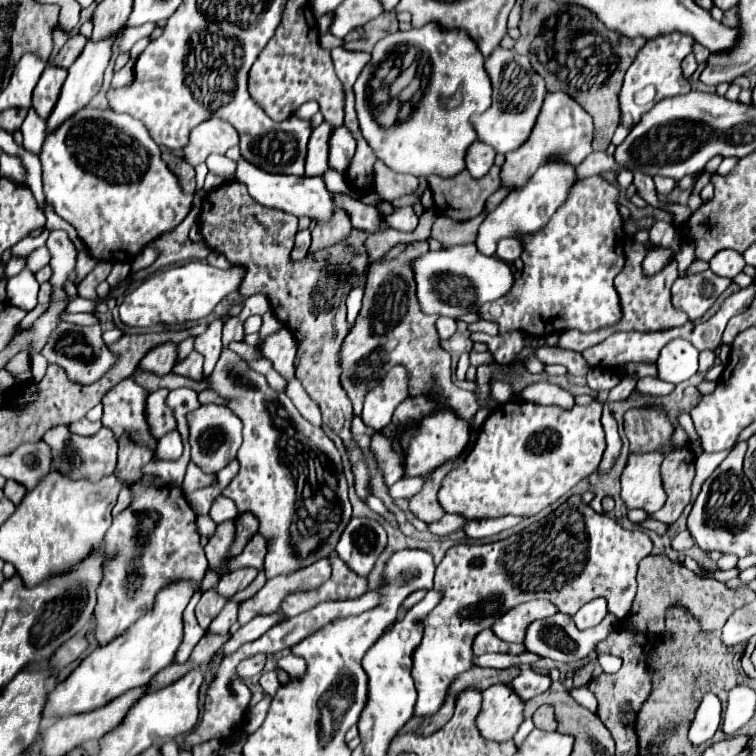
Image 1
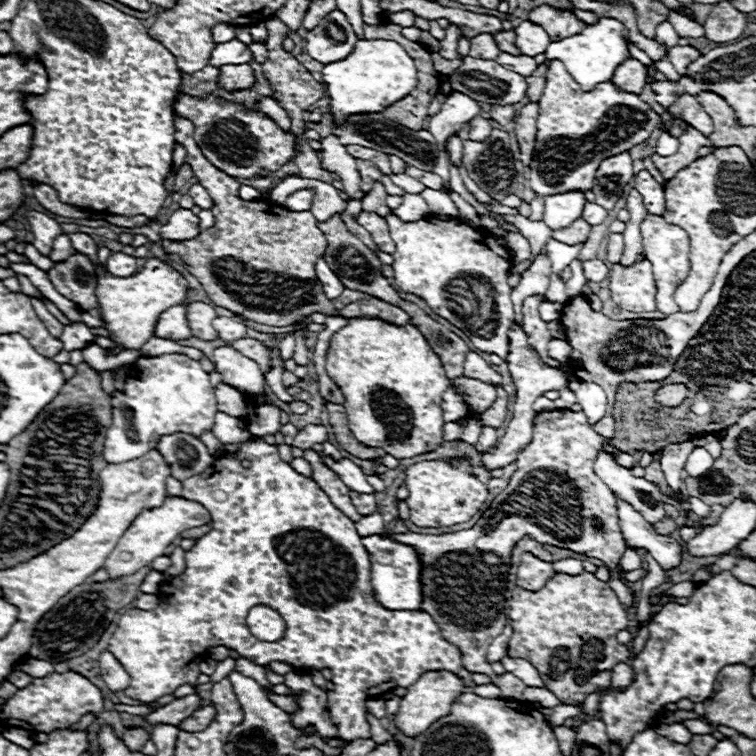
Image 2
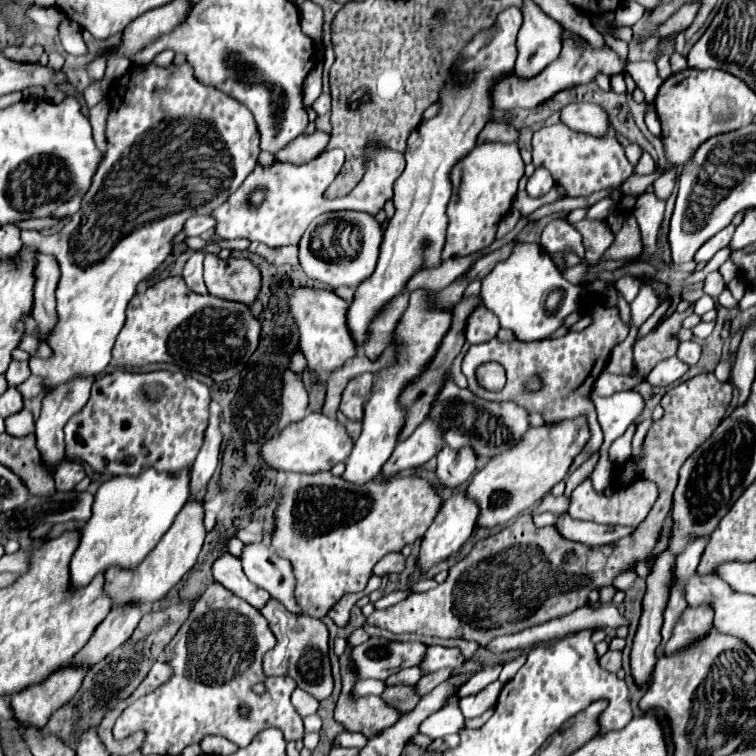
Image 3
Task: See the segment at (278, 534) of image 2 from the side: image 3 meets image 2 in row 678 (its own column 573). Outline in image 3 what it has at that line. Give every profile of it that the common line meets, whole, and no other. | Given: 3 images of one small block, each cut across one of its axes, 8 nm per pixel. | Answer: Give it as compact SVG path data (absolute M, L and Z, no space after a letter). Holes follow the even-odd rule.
M554 124L540 128L532 138L532 162L550 170L554 182L566 188L568 196L588 196L604 188L618 188L630 174L632 166L624 156L624 148L614 140L614 128L606 140L594 140L584 132L574 132L566 124ZM592 298L584 300L584 308L594 318L594 322L586 330L568 332L566 336L560 336L560 338L548 338L540 344L518 344L518 340L500 342L498 338L494 338L486 344L470 346L468 354L462 360L462 372L468 380L468 390L484 400L492 400L492 402L514 400L514 402L526 406L526 410L530 414L540 412L546 422L558 422L558 420L566 420L566 418L574 418L574 416L586 416L588 424L590 424L592 438L584 450L592 452L592 450L598 450L602 444L602 430L600 430L594 406L588 400L588 396L590 396L592 384L602 374L612 348L628 336L628 326L620 320L616 308L604 308L602 304L598 304ZM484 362L498 362L504 368L506 384L500 392L490 392L490 390L478 386L476 368ZM532 376L540 376L544 388L538 394L524 394L522 384L526 380L530 380Z

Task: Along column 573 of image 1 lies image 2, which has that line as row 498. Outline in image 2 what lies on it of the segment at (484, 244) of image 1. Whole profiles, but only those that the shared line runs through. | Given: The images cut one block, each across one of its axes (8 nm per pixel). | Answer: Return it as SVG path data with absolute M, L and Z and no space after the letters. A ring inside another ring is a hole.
M166 496L162 506L150 508L150 510L142 510L136 516L136 520L130 524L130 528L120 538L116 550L106 558L104 568L108 568L110 578L122 576L122 574L124 576L134 574L136 570L148 566L154 558L164 556L166 554L166 546L170 546L184 530L198 528L198 526L202 526L206 522L210 522L210 514L200 502L192 502L192 500L186 500L182 496ZM198 514L202 518L198 518Z

